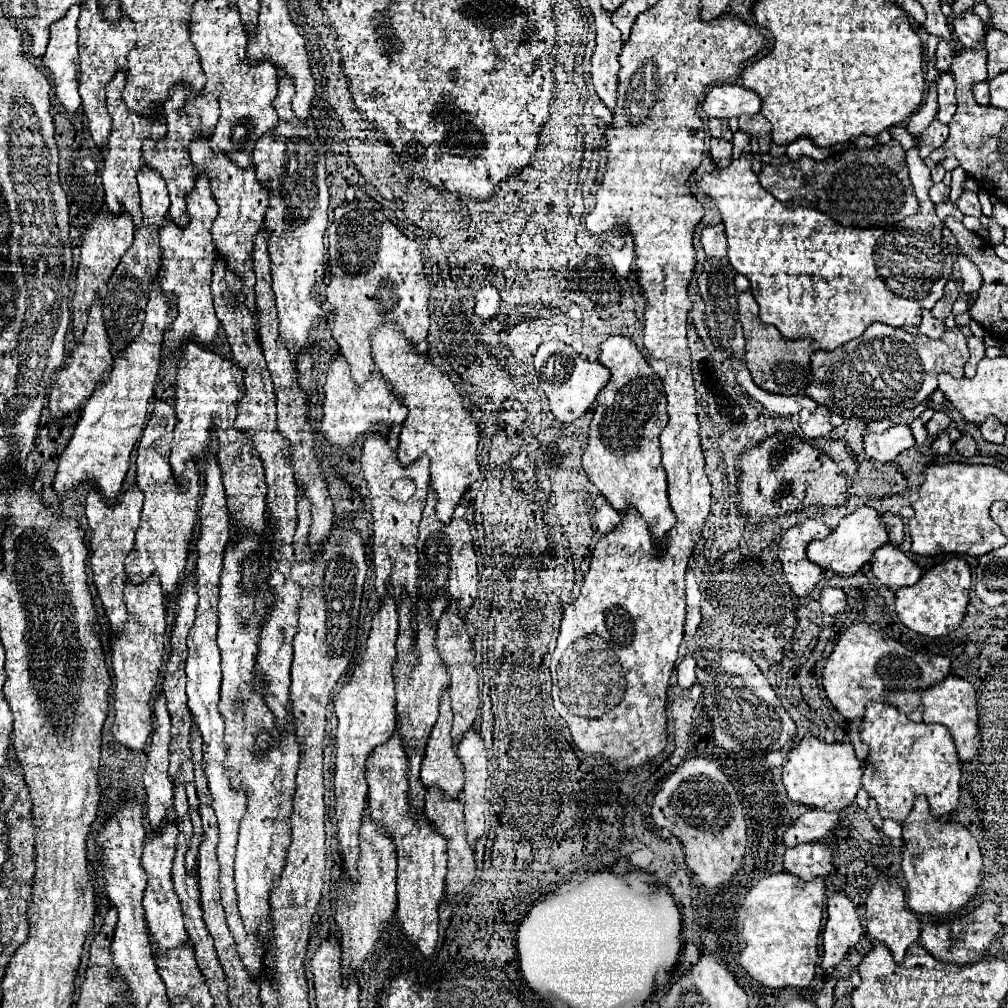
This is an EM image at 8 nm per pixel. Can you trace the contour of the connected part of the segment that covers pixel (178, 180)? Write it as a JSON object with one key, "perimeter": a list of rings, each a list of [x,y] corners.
{"perimeter":[[[175,86],[171,88],[165,104],[163,104],[163,114],[167,120],[167,136],[165,140],[143,140],[143,158],[149,168],[159,172],[167,184],[169,198],[171,198],[171,210],[169,218],[177,226],[187,226],[187,208],[185,208],[185,198],[195,186],[195,170],[189,158],[189,144],[197,138],[211,138],[217,118],[219,118],[219,102],[215,94],[193,94],[189,86]]]}

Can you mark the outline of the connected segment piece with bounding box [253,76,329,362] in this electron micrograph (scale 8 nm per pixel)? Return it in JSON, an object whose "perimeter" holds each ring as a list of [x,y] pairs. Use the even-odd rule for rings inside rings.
{"perimeter":[[[281,76],[279,94],[273,102],[279,114],[279,128],[267,132],[253,150],[253,166],[259,184],[269,190],[269,206],[265,212],[263,228],[269,234],[269,258],[273,290],[279,314],[279,334],[291,354],[291,362],[307,352],[309,336],[315,328],[313,322],[325,320],[327,310],[315,300],[315,284],[325,276],[325,228],[329,218],[329,190],[325,172],[325,146],[321,146],[317,130],[301,124],[291,110],[295,86],[289,76]]]}

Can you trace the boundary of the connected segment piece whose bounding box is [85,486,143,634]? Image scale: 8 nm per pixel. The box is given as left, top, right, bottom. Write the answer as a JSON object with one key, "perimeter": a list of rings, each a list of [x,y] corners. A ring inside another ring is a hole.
{"perimeter":[[[133,486],[127,494],[125,494],[125,502],[121,504],[107,504],[97,490],[89,492],[87,496],[87,506],[85,506],[85,516],[91,528],[91,538],[89,538],[89,546],[91,546],[91,570],[93,570],[93,582],[97,586],[99,598],[103,602],[105,614],[111,622],[111,628],[115,634],[121,634],[123,624],[127,622],[127,608],[123,604],[123,588],[125,588],[125,570],[123,570],[123,562],[127,558],[127,554],[133,550],[135,546],[135,532],[139,528],[139,518],[141,518],[141,506],[143,506],[143,492]]]}

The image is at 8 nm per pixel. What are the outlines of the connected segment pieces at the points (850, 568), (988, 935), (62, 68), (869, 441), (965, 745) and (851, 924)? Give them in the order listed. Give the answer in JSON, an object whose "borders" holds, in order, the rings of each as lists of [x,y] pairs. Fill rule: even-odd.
{"borders":[[[[867,506],[857,508],[853,514],[841,518],[839,526],[825,538],[825,540],[813,540],[807,546],[807,556],[813,564],[823,568],[825,572],[833,572],[835,576],[849,578],[853,576],[863,564],[867,564],[877,548],[887,544],[887,528],[881,520],[881,516]]],[[[983,902],[981,906],[977,906],[973,912],[965,914],[965,916],[959,916],[955,920],[949,920],[949,922],[929,922],[923,926],[921,930],[921,936],[919,936],[919,942],[921,946],[931,954],[935,956],[937,960],[943,960],[943,962],[951,962],[951,964],[973,964],[973,962],[979,962],[991,940],[1001,932],[1001,924],[995,920],[995,914],[999,912],[999,906],[993,904],[993,902]]],[[[79,4],[71,6],[65,18],[57,20],[51,26],[51,38],[47,44],[47,52],[43,54],[43,66],[51,72],[55,94],[67,112],[75,112],[81,106],[81,98],[77,92],[77,72],[79,72],[79,56],[77,56],[77,18]]],[[[905,424],[891,426],[883,434],[865,434],[863,438],[865,456],[881,464],[891,462],[899,452],[911,446],[915,446],[915,440],[913,440],[911,428]]],[[[947,676],[943,682],[931,686],[923,698],[921,698],[925,712],[923,712],[923,722],[937,722],[949,728],[957,754],[963,762],[969,762],[977,752],[979,752],[979,742],[981,742],[981,732],[979,732],[979,720],[977,720],[977,698],[973,686],[959,678],[959,676]]],[[[835,892],[829,898],[827,918],[823,932],[823,970],[839,964],[863,934],[855,906],[845,892]]]]}

